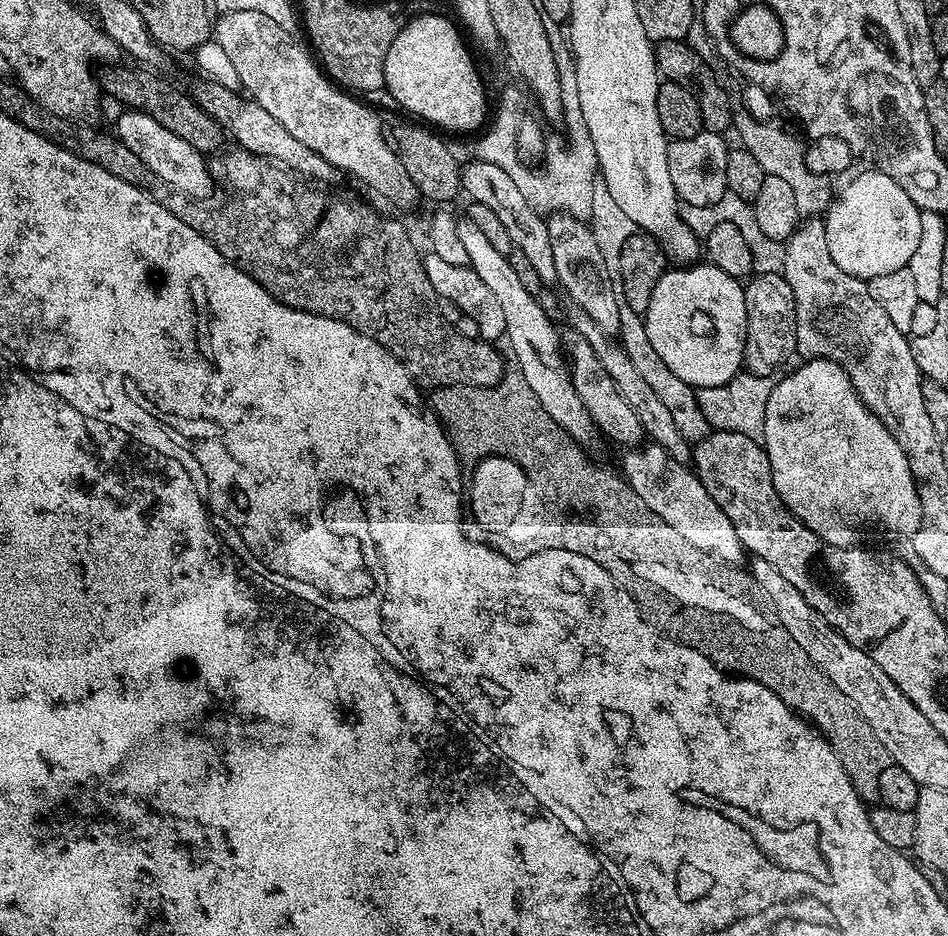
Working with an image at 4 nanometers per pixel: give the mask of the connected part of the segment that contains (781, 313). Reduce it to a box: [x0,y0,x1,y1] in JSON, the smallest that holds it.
[744,273,796,376]

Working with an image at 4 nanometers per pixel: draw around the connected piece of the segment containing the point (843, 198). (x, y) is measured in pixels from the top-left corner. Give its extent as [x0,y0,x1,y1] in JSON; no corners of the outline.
[822,171,922,282]

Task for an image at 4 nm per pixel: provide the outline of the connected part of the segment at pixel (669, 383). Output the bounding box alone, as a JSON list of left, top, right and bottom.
[618,306,710,442]

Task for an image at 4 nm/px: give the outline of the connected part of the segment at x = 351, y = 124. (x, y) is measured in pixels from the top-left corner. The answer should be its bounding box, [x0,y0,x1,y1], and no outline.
[214,10,418,208]

